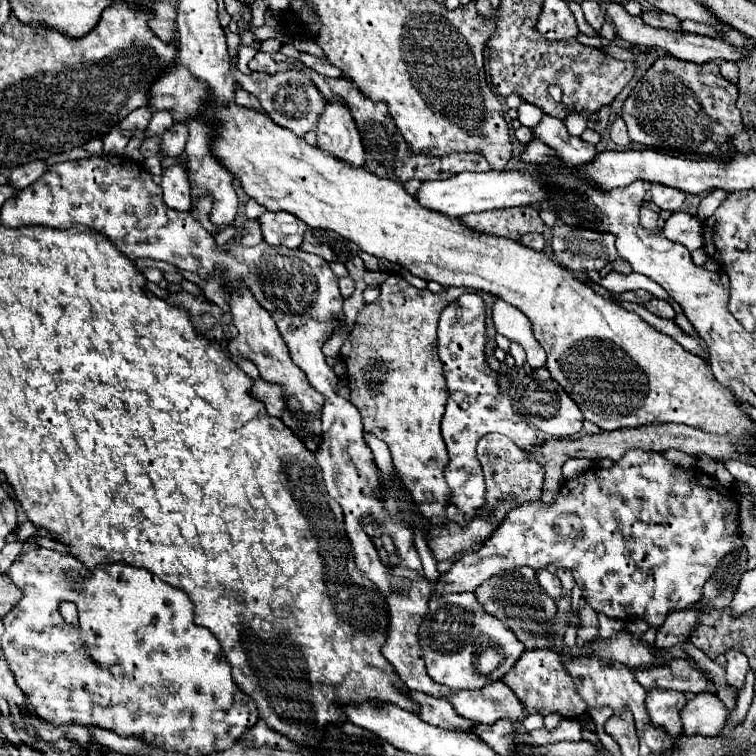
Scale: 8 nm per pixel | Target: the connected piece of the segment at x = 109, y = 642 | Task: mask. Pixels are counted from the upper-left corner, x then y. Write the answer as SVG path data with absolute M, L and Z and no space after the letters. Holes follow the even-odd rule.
M33 549L27 553L17 555L17 559L11 563L7 575L11 577L13 585L21 589L23 597L19 599L19 603L5 615L3 625L5 625L5 633L1 637L3 643L3 651L5 651L5 659L11 667L11 671L15 673L17 685L21 687L21 691L25 693L27 701L35 707L35 713L39 717L43 717L45 721L53 723L53 725L63 725L63 723L75 723L75 725L97 725L97 727L105 727L111 729L119 735L135 735L135 737L143 737L145 741L153 743L159 749L165 751L179 751L179 753L187 753L187 755L209 755L213 751L223 751L233 747L235 739L239 739L239 735L243 735L243 731L251 729L257 719L257 703L243 693L237 683L233 681L231 675L231 665L227 663L227 657L219 645L219 641L215 639L215 635L207 629L201 627L193 621L195 615L195 605L189 599L189 595L183 589L171 587L167 583L163 583L157 575L151 575L149 571L143 571L139 567L131 567L127 563L105 563L95 567L93 571L87 569L79 559L71 557L69 553L59 553L53 549ZM63 601L73 601L77 605L77 613L79 613L79 631L75 631L71 625L67 625L61 617L59 603Z

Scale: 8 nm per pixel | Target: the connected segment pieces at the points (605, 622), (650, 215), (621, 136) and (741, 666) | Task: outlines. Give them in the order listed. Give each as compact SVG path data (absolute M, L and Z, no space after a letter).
M603 613L598 614L599 636L605 639L613 637L615 633L621 631L624 623L620 620L607 617Z
M641 207L641 227L643 227L645 231L659 233L661 229L659 229L657 221L659 221L659 215L657 215L657 213L653 213L653 211L647 209L647 207Z
M621 117L615 119L615 123L611 125L611 141L617 143L617 145L621 145L621 147L629 147L629 143L631 143L631 139L629 139L629 135L627 135L625 121L623 121Z
M735 649L727 651L725 653L725 669L727 669L727 681L729 685L735 685L735 687L741 687L743 685L743 679L745 679L745 673L747 673L747 657Z

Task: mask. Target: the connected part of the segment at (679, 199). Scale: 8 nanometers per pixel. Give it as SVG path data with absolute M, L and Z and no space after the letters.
M651 183L651 201L659 205L659 209L667 211L679 211L685 203L685 193L673 187L663 187L661 183Z

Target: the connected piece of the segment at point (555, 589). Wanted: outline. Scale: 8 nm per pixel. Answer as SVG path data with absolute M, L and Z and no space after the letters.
M541 569L541 571L537 571L535 575L537 575L539 585L543 587L543 591L545 591L549 597L555 597L555 599L557 599L557 597L561 595L561 583L559 583L557 575L549 573L547 569Z

